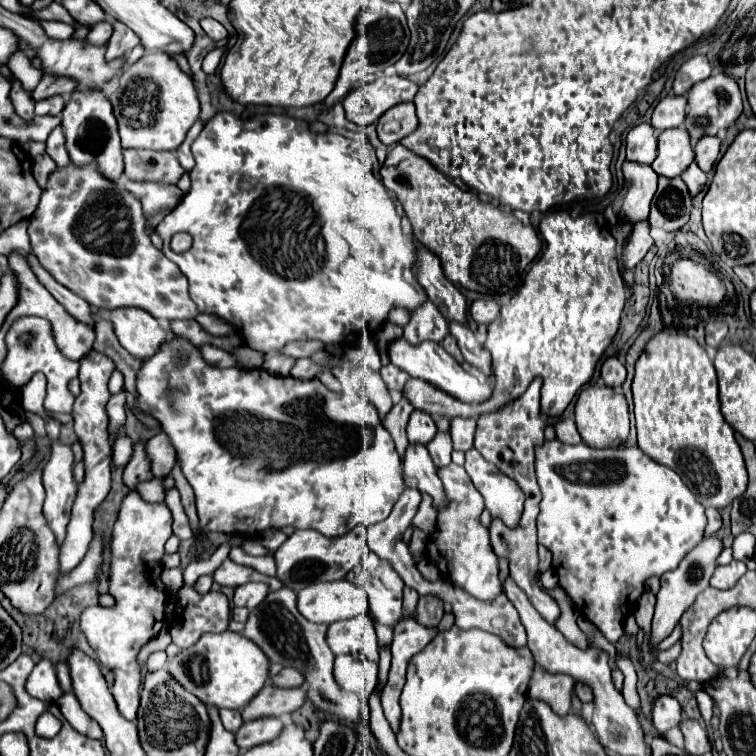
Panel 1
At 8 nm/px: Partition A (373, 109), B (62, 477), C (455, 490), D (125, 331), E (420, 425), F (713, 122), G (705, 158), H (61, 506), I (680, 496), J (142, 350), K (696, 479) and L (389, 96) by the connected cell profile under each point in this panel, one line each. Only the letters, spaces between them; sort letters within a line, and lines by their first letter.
A L
B H
C
D J
E
F
G
I
K

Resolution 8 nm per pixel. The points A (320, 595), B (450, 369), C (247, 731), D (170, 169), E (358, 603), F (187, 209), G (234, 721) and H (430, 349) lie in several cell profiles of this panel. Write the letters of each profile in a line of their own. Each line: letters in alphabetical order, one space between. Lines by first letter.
A E
B H
C
D
F
G

